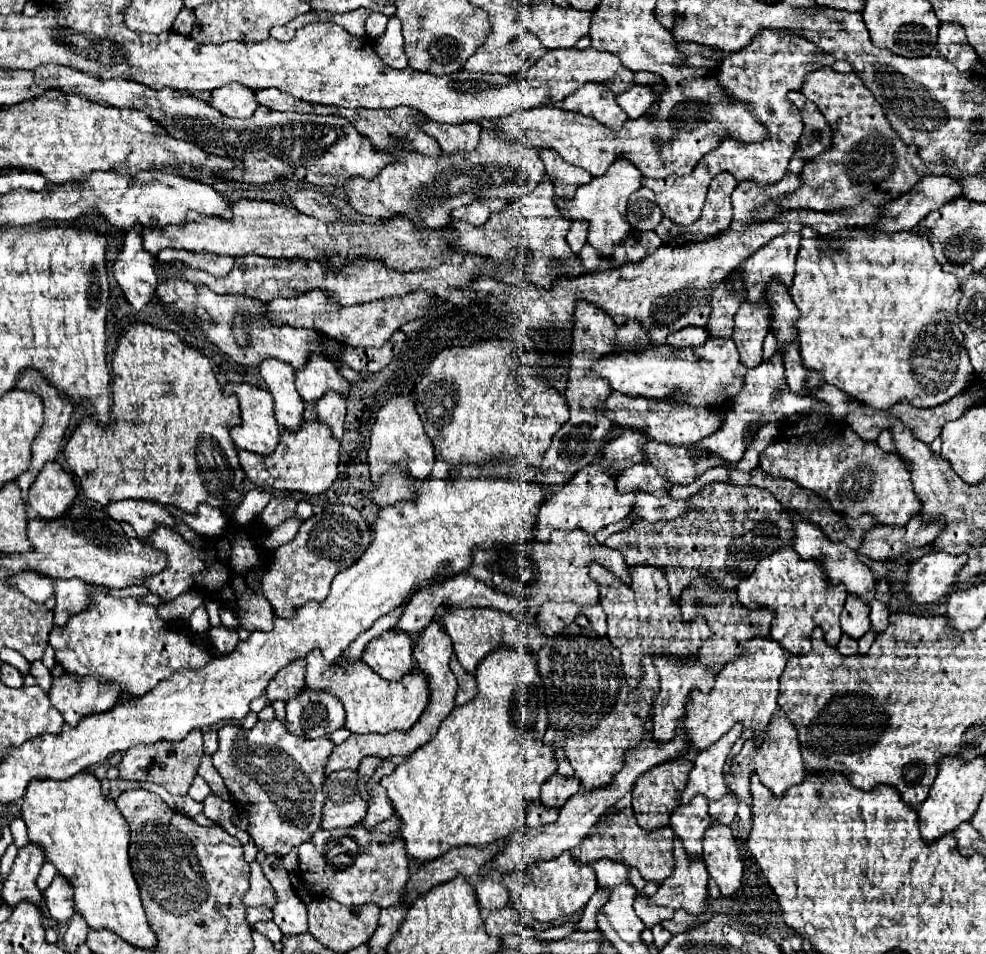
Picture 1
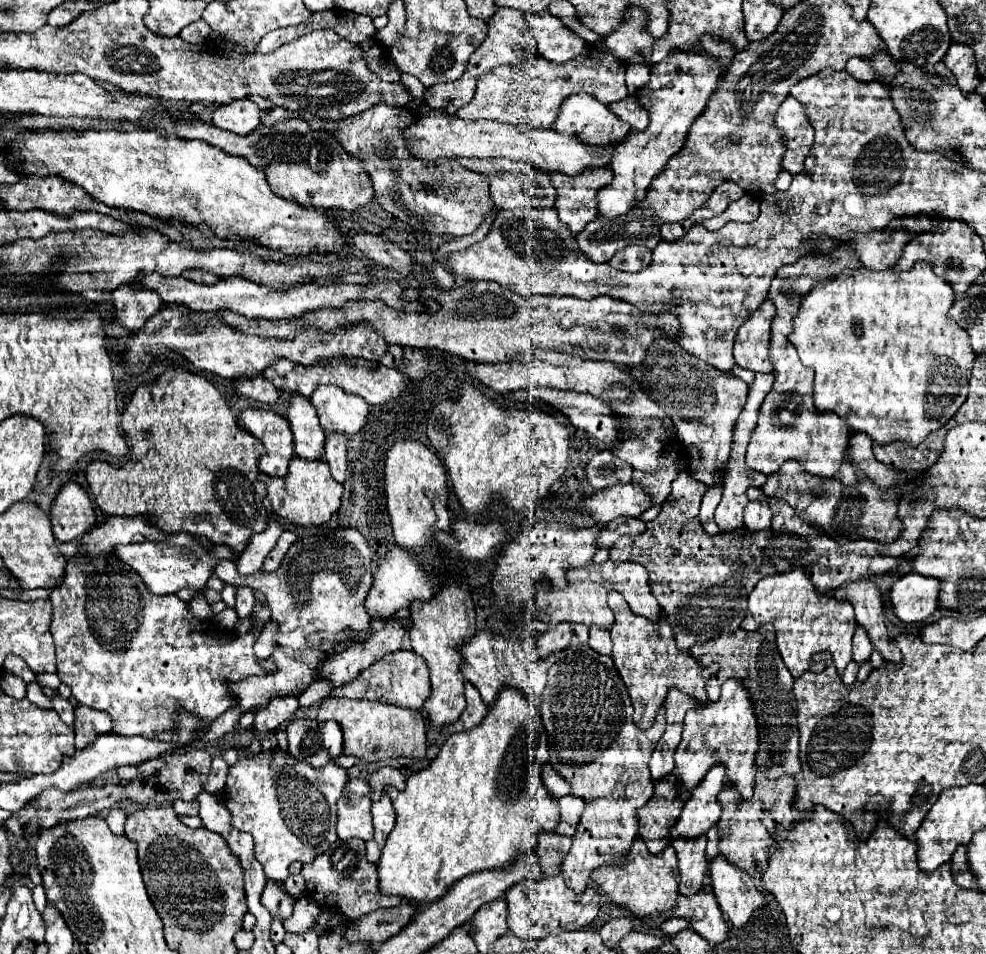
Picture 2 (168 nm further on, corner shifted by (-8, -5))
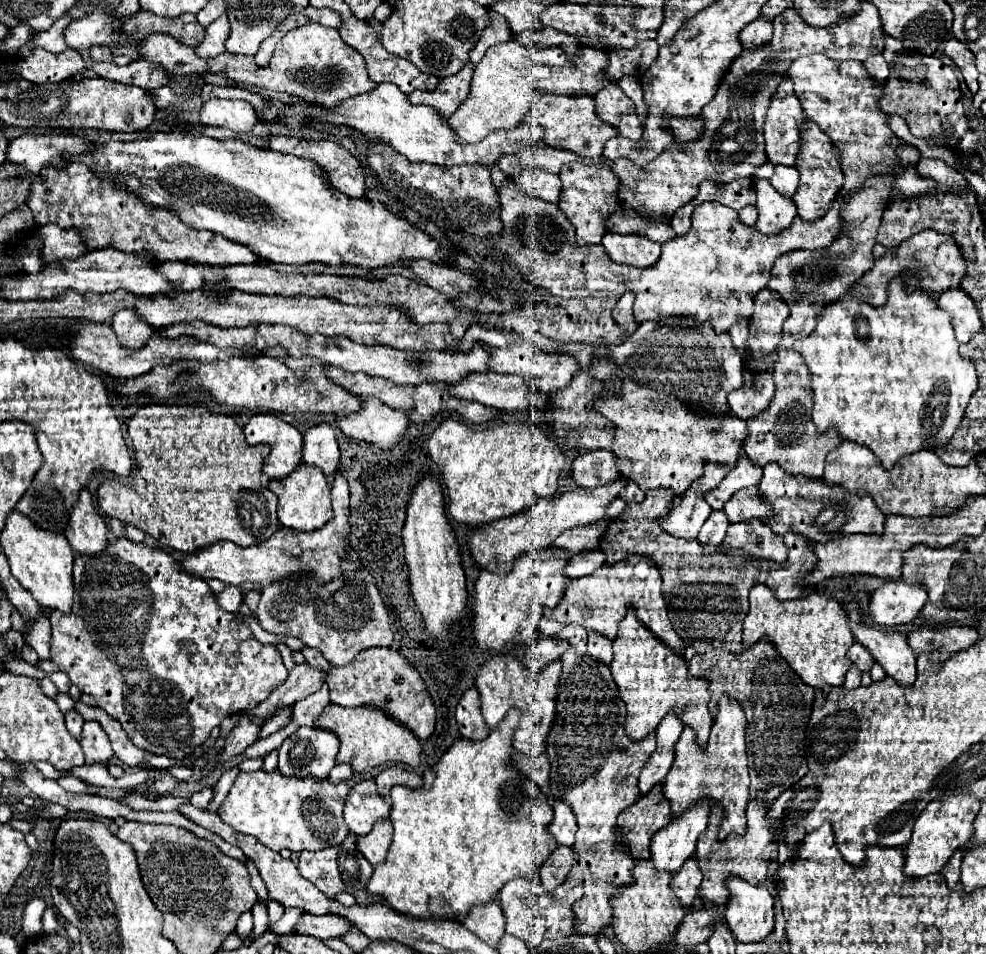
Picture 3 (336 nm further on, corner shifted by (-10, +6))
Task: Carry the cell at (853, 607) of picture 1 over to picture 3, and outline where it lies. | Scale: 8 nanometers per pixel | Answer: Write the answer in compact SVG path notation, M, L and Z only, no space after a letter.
M853 643L847 651L847 657L853 661L853 665L857 665L861 671L869 671L871 665L873 665L873 657L871 653L861 645L861 643Z

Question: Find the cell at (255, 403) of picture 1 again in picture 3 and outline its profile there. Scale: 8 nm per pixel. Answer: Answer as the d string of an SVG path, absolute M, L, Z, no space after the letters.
M255 413L243 425L243 433L249 445L267 443L271 453L263 463L263 473L269 479L287 477L301 463L303 435L291 425L281 421L273 413Z

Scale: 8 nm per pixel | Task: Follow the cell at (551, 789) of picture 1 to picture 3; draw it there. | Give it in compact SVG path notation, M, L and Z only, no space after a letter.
M555 799L553 811L555 811L555 817L549 823L551 835L555 837L555 841L559 845L573 845L573 841L575 841L575 829L577 829L577 821L575 821L573 809L565 801Z

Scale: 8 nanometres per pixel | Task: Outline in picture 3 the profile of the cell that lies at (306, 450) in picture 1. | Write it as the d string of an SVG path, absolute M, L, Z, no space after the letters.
M299 463L299 467L285 479L271 479L269 489L279 499L277 515L279 515L281 525L285 525L285 527L291 527L297 531L315 531L315 529L323 527L329 519L333 519L329 481L323 475L323 471L315 465Z

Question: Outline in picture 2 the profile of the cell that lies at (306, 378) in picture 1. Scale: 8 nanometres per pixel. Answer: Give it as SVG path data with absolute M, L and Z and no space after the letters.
M319 386L313 392L311 402L325 432L341 432L347 436L357 434L367 424L371 412L365 400L335 386Z

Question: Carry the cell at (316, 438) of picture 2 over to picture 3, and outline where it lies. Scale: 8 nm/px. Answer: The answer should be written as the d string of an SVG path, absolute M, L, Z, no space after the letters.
M317 423L303 433L303 461L317 465L325 475L339 469L339 447L329 423Z

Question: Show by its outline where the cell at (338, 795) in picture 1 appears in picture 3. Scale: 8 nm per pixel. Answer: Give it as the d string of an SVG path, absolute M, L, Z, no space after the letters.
M361 779L349 789L343 817L347 827L357 835L367 835L373 825L389 813L389 805L377 793L373 779Z

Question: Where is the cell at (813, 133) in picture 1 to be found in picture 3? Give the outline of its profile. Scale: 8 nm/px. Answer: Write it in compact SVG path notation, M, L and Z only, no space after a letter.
M783 79L773 95L763 125L767 157L771 163L795 165L801 149L801 129L805 119L807 117L795 97L791 81Z

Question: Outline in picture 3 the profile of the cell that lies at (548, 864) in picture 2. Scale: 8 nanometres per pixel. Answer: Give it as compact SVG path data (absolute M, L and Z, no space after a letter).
M559 845L543 863L541 867L541 883L545 891L553 891L555 885L565 881L567 873L571 871L573 865L573 849Z

